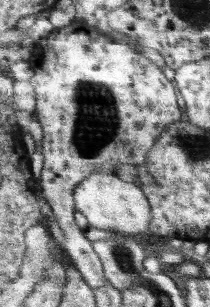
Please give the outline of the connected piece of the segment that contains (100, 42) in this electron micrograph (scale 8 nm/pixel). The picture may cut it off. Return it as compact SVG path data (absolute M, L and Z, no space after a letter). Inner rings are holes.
M77 20L77 24L73 23L73 25L63 27L62 29L55 29L49 36L37 41L35 44L35 50L32 51L33 56L30 54L31 60L29 64L33 66L33 72L29 74L29 68L31 68L29 65L26 66L25 72L28 73L28 76L31 76L31 78L29 78L29 82L31 82L31 84L35 84L35 86L33 86L35 88L35 98L37 100L35 112L37 113L39 124L43 130L43 140L41 145L43 148L42 153L44 155L44 161L41 176L39 178L41 180L41 190L46 202L50 205L52 212L55 214L59 227L65 237L65 240L60 244L63 248L65 248L69 256L68 260L82 272L87 284L95 290L95 288L106 286L109 282L104 271L102 260L97 254L97 251L94 249L93 242L85 238L85 234L83 234L84 230L79 228L79 224L75 222L77 204L74 196L76 188L100 168L112 169L123 163L135 165L145 164L145 162L148 162L148 154L150 154L149 151L155 147L155 144L158 142L160 136L162 136L170 124L181 121L185 117L185 114L175 82L169 80L169 78L163 74L161 67L154 64L153 61L151 62L147 56L139 54L139 52L137 52L131 45L112 40L101 30L91 27L90 25L85 27L85 25L87 25L85 22Z

